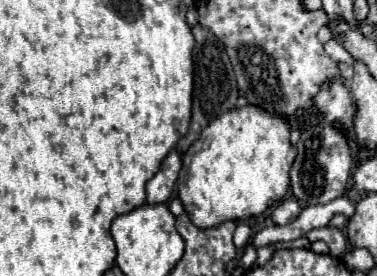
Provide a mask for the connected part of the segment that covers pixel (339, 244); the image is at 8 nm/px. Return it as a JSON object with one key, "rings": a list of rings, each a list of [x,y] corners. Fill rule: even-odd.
{"rings":[[[324,226],[324,228],[314,228],[306,234],[306,238],[310,242],[316,242],[316,240],[324,240],[328,246],[330,246],[330,254],[332,256],[338,256],[342,258],[342,254],[346,252],[346,238],[340,230],[332,228],[332,226]]]}

